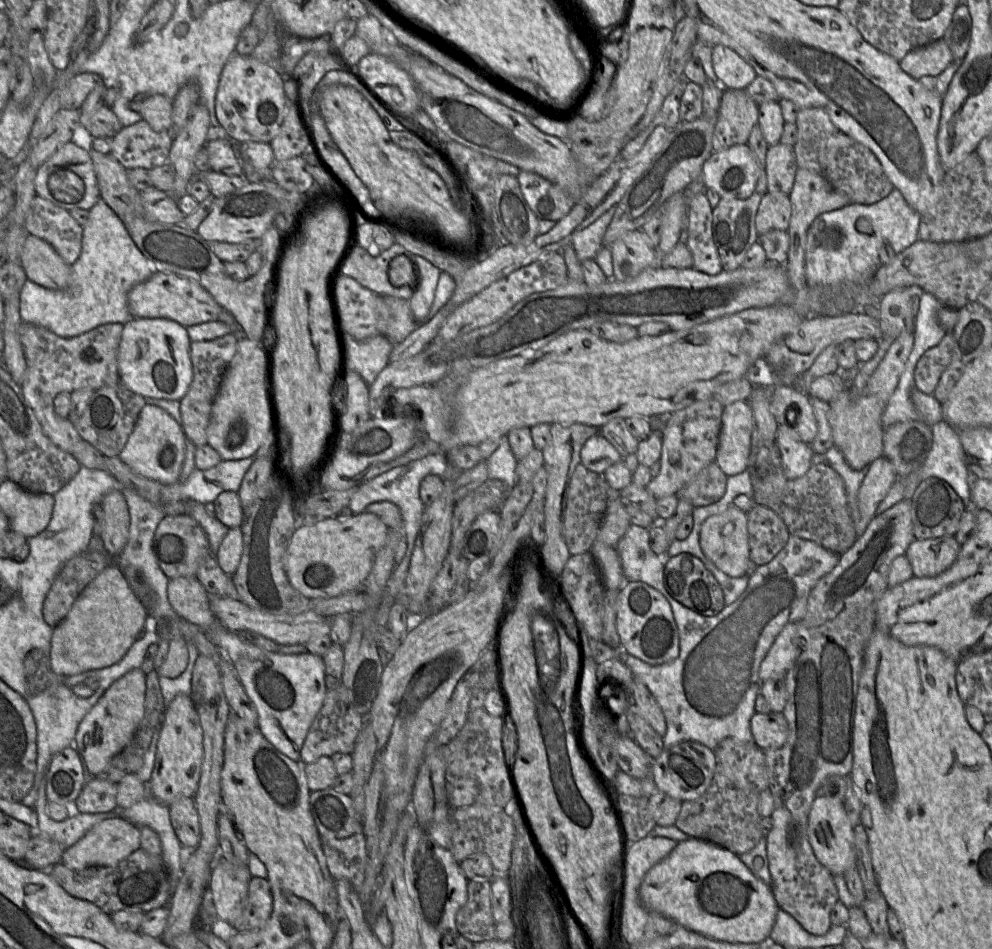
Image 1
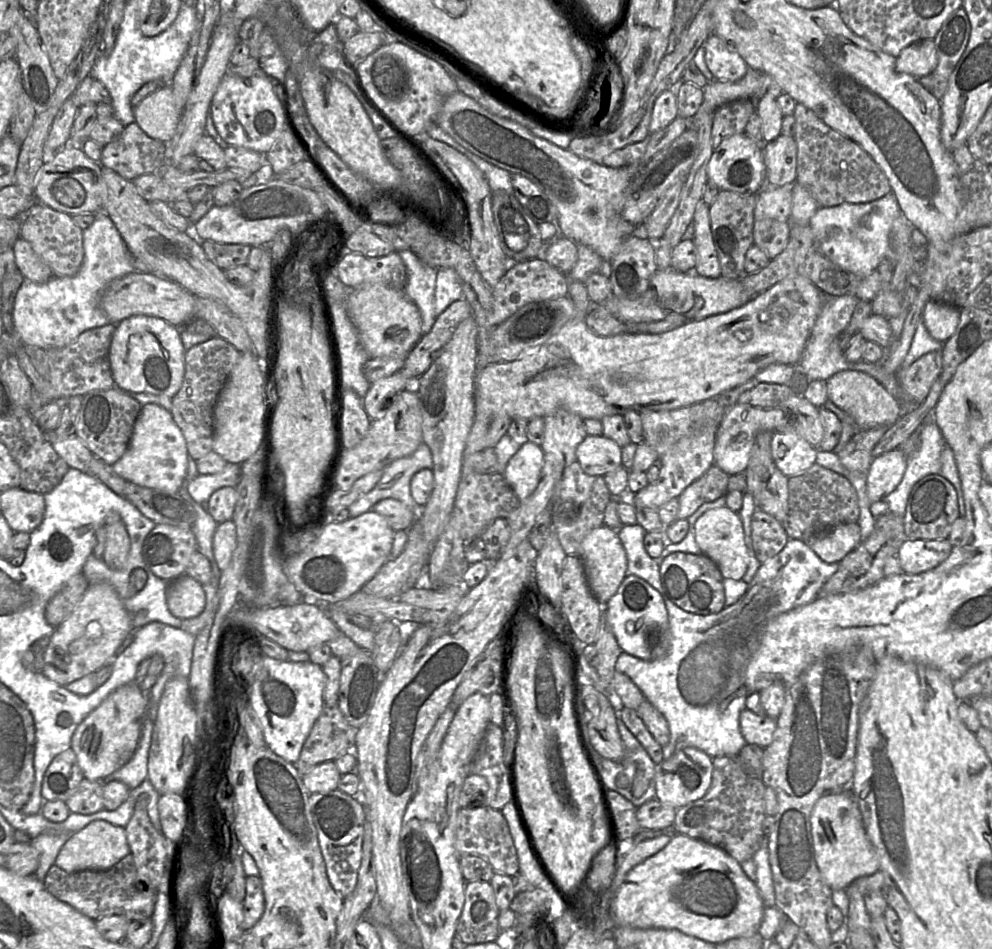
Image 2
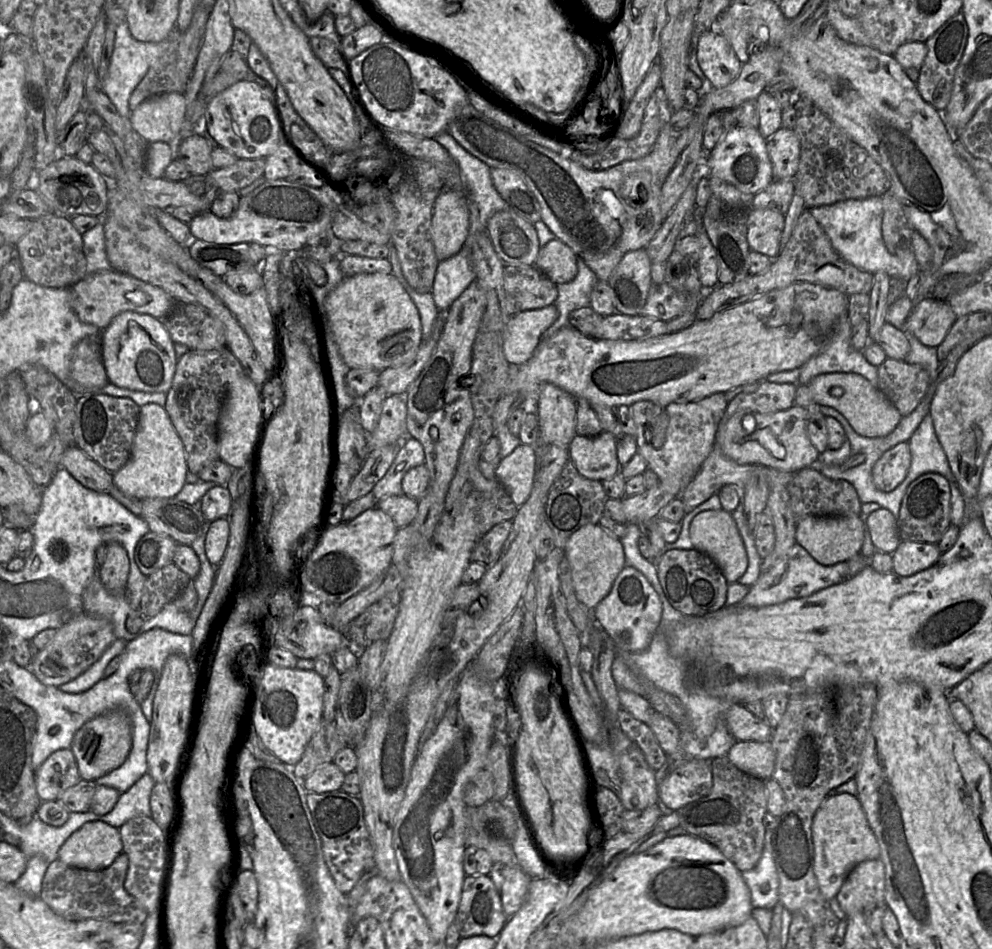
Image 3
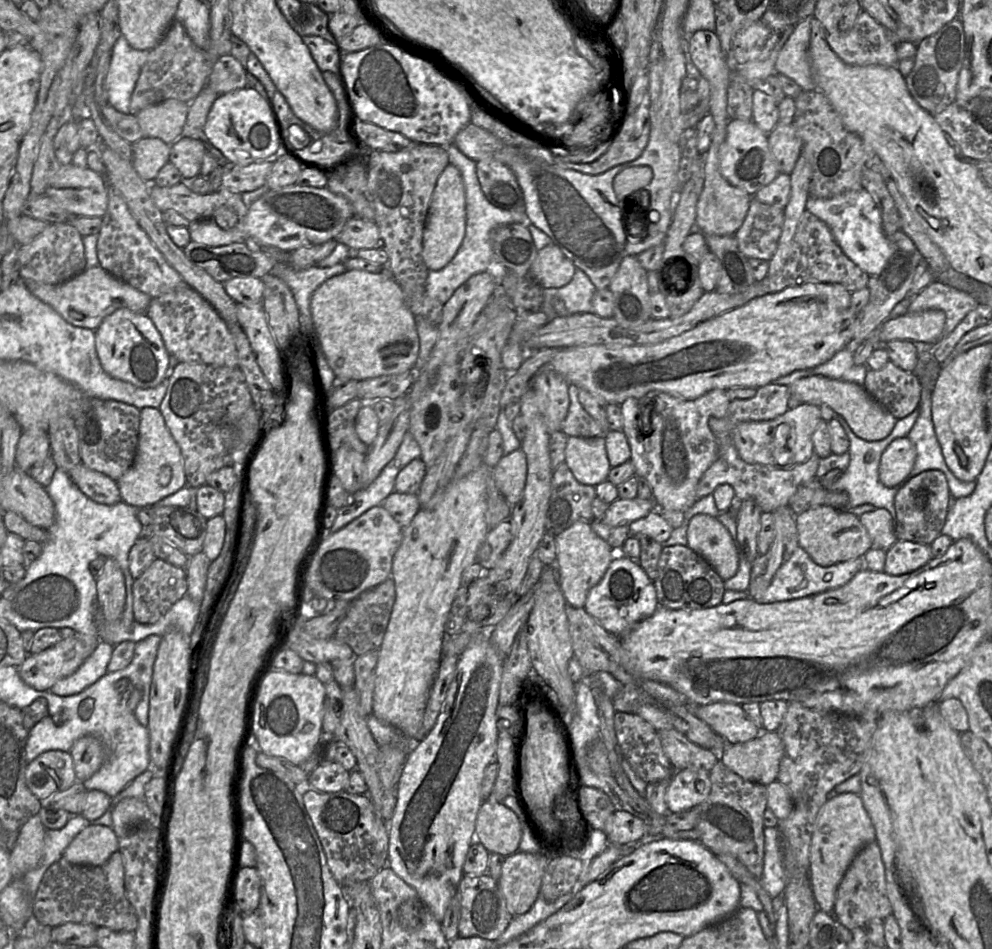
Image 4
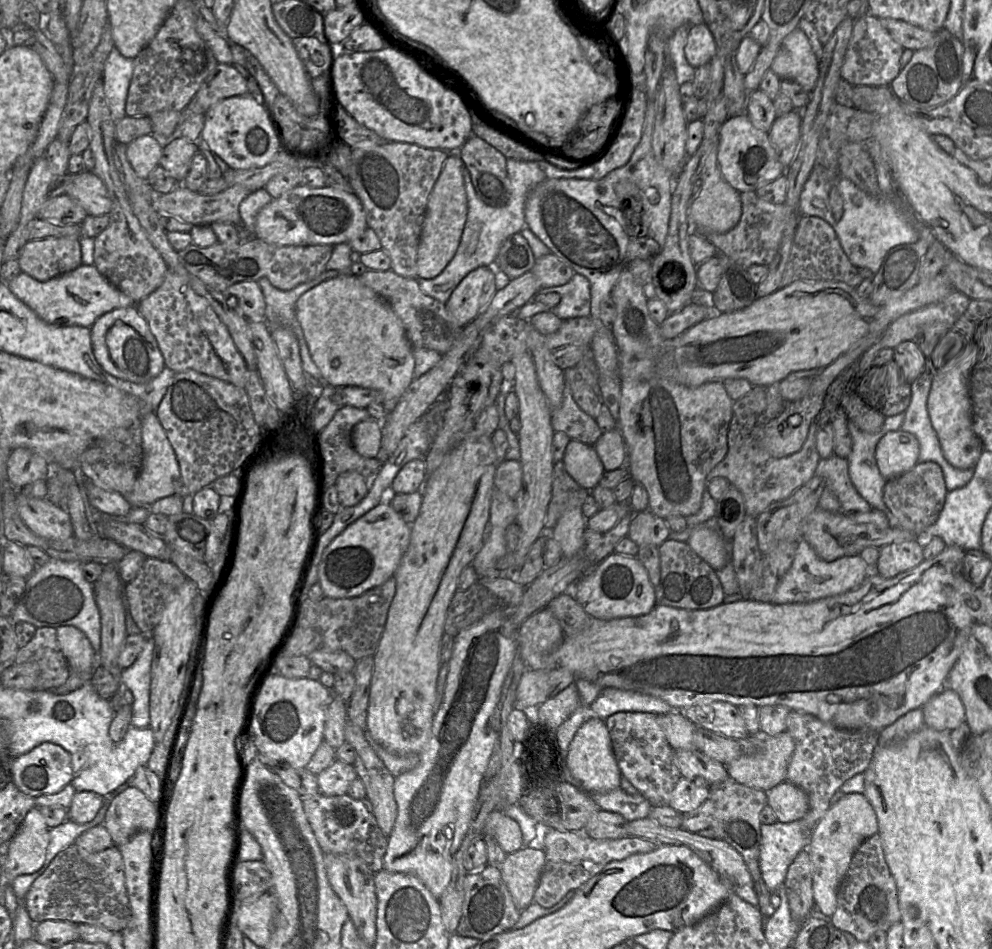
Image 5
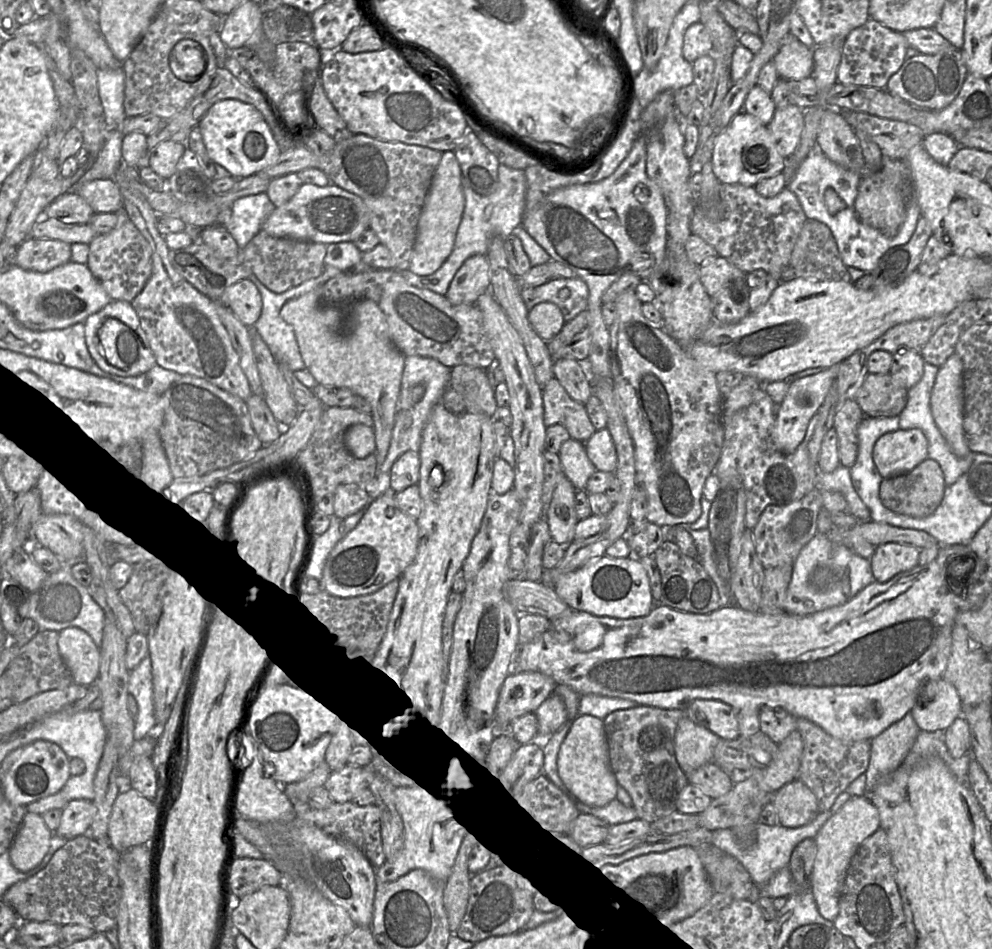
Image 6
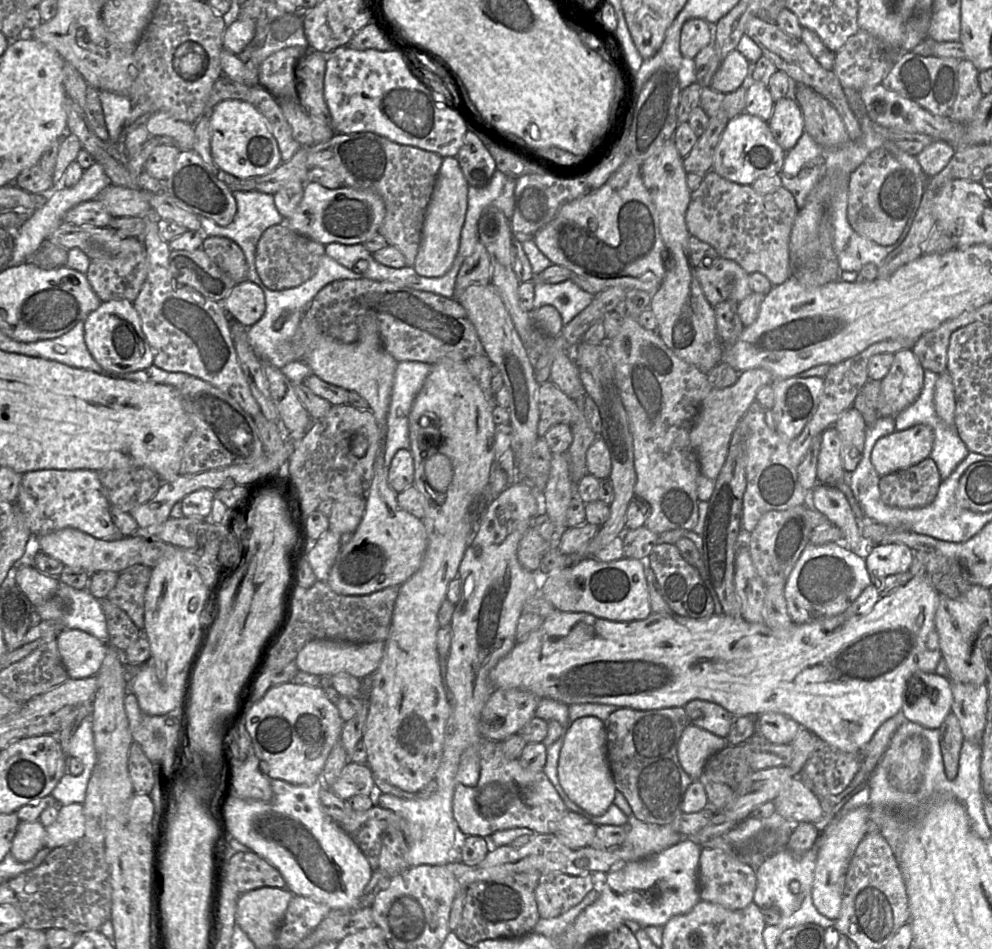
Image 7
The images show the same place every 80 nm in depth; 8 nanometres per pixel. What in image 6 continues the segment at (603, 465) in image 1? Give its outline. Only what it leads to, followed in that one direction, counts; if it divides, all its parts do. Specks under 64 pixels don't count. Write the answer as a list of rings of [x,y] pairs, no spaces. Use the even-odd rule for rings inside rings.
[[[569,438],[562,444],[558,455],[565,476],[577,490],[584,490],[587,481],[596,471],[587,456],[585,443]]]

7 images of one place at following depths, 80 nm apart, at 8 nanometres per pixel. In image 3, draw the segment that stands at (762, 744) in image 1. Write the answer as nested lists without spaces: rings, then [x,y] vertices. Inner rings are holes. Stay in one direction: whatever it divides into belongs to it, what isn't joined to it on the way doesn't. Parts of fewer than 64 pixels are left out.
[[[732,704],[726,713],[726,725],[736,741],[771,742],[773,728],[758,719],[743,704]]]

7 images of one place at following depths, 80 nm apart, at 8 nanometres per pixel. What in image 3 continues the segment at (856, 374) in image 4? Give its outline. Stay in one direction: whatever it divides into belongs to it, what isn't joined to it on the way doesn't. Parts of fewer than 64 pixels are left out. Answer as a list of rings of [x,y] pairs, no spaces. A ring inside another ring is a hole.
[[[845,314],[825,347],[799,368],[799,385],[808,384],[824,373],[844,372],[860,374],[876,386],[878,367],[866,360],[863,351],[852,346],[851,329],[848,314]]]

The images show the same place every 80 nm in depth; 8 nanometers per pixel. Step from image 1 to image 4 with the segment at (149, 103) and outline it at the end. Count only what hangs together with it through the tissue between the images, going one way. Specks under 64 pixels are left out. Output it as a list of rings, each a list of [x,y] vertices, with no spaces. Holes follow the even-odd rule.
[[[167,99],[139,111],[136,117],[144,137],[173,143],[185,130],[188,104],[177,99]]]

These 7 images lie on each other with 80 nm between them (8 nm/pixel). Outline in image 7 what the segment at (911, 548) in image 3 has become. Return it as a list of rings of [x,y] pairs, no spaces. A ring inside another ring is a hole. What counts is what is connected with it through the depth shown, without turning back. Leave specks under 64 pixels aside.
[[[878,544],[865,558],[872,584],[909,571],[915,551],[903,544]]]

